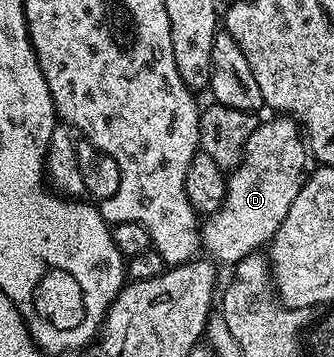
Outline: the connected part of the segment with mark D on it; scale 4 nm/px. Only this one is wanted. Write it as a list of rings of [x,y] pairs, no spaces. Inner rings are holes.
[[[270,116],[267,122],[259,121],[254,127],[252,136],[248,136],[246,147],[242,150],[242,160],[238,167],[229,171],[226,180],[226,199],[216,213],[209,215],[200,226],[200,246],[207,250],[215,263],[230,262],[236,264],[241,258],[261,251],[274,237],[280,224],[284,224],[284,216],[288,216],[288,208],[292,208],[292,200],[300,192],[304,175],[307,173],[308,146],[304,141],[303,131],[297,122],[289,116]]]

